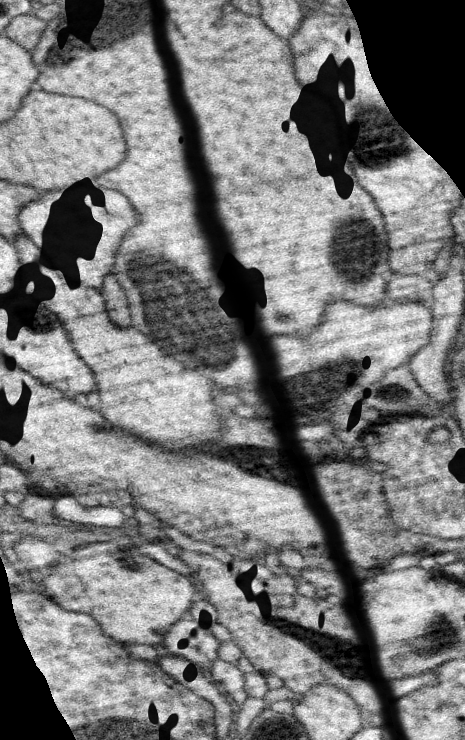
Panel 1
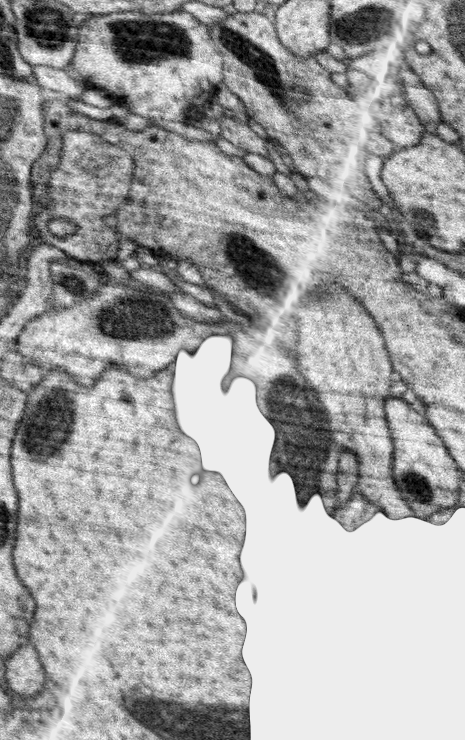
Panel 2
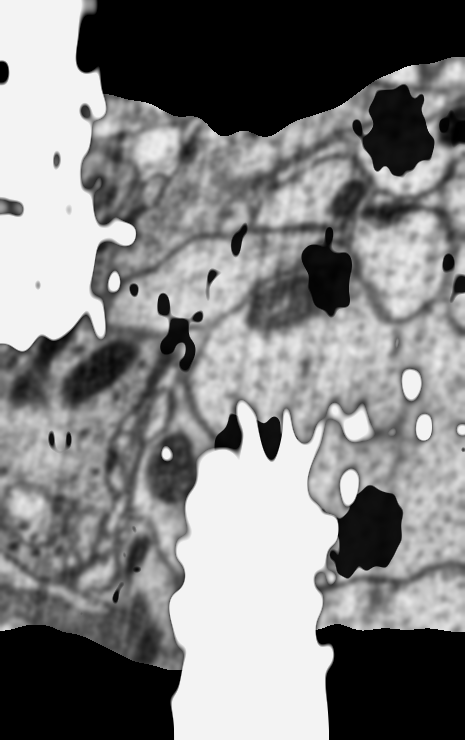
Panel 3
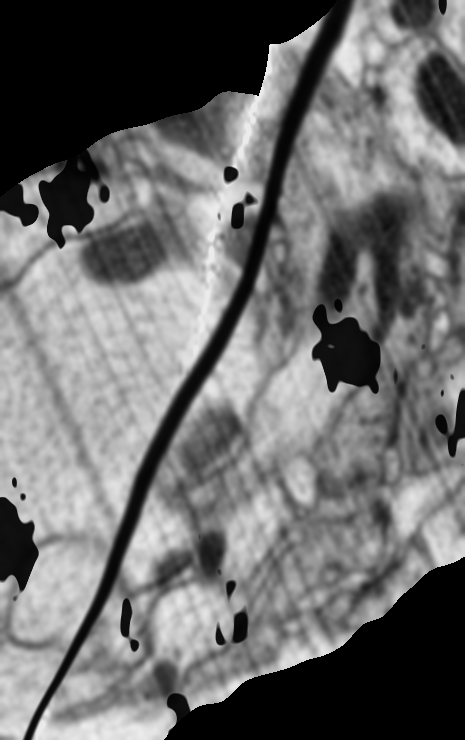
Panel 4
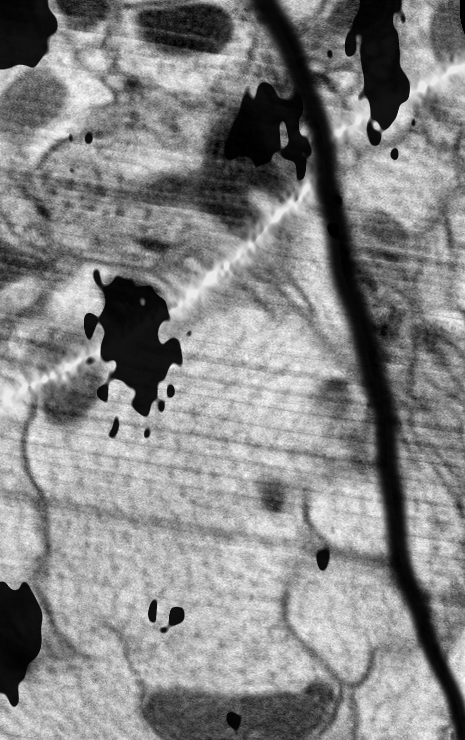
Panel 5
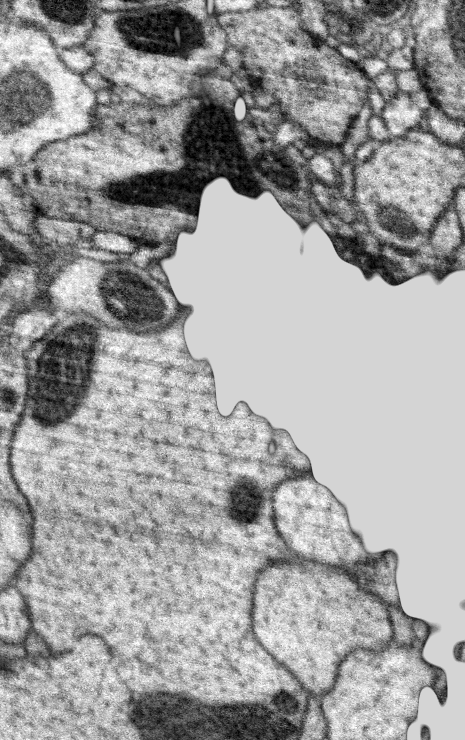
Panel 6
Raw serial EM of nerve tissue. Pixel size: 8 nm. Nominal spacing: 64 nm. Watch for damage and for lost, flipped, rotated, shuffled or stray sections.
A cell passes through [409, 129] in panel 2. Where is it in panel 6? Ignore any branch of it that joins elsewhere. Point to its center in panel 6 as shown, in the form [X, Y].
[406, 111]

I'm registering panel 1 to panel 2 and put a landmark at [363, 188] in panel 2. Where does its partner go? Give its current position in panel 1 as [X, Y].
[208, 570]

